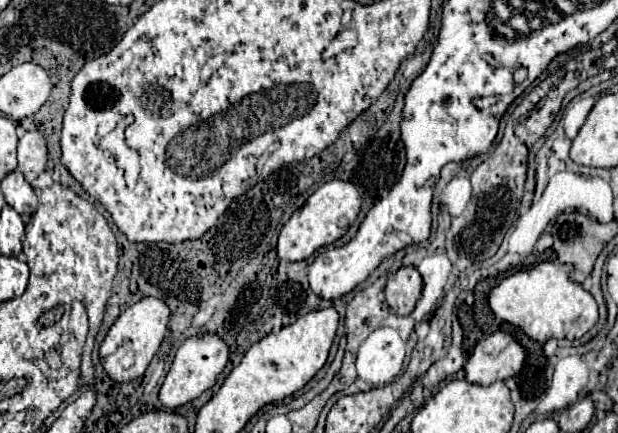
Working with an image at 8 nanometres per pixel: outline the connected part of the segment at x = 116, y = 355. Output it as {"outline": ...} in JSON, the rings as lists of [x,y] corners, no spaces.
{"outline":[[[143,298],[137,304],[129,306],[109,328],[99,348],[99,358],[103,362],[103,370],[107,372],[107,376],[117,384],[143,376],[143,372],[147,370],[149,362],[153,360],[153,356],[161,346],[167,322],[169,322],[169,308],[157,298]]]}

